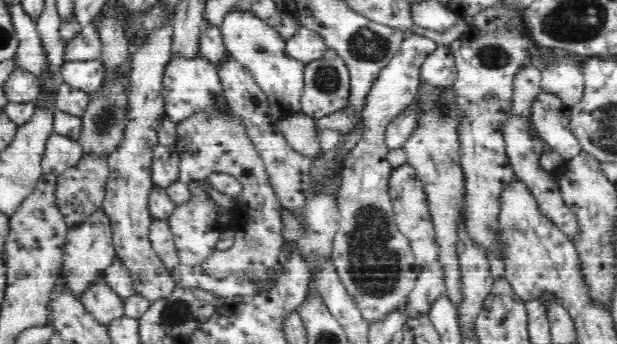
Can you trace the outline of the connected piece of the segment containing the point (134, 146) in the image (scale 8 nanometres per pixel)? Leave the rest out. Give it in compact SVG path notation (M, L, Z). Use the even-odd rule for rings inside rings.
M170 22L162 25L140 49L133 52L127 127L120 147L108 158L110 175L101 209L110 218L116 257L130 272L135 293L150 301L168 297L177 287L171 271L160 262L148 237L148 227L152 223L148 210L149 193L153 189L151 164L154 149L159 145L157 130L165 119L165 99L161 92L166 65L172 58L172 38L173 22Z

